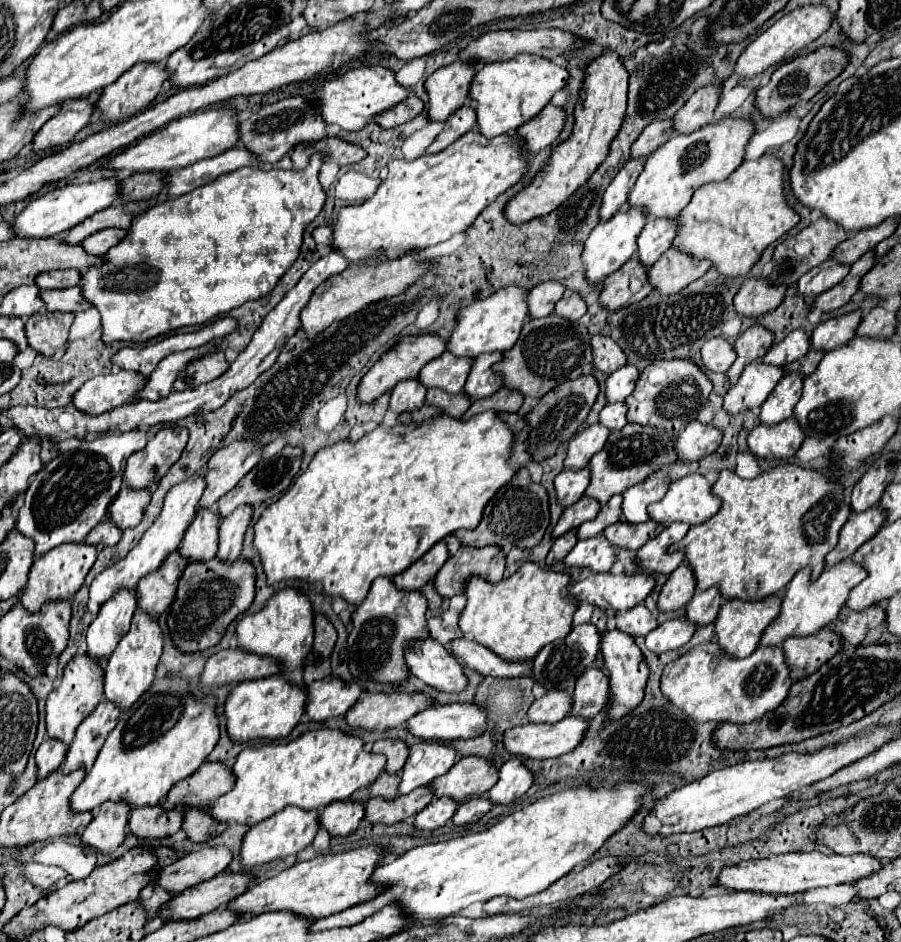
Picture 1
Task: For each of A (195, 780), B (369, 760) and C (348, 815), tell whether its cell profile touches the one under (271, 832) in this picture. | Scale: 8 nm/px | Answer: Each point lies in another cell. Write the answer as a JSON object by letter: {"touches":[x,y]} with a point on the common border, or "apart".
{"A":"apart","B":{"touches":[285,808]},"C":{"touches":[318,818]}}

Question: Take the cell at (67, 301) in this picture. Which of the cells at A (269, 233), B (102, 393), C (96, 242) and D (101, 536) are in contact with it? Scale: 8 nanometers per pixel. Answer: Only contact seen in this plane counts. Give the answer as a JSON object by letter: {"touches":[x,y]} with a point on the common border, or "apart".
{"A":{"touches":[84,297]},"B":"apart","C":"apart","D":"apart"}

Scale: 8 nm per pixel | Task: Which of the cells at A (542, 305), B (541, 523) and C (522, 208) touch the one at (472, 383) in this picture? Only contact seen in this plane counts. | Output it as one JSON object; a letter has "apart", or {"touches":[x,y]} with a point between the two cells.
{"A":"apart","B":"apart","C":"apart"}

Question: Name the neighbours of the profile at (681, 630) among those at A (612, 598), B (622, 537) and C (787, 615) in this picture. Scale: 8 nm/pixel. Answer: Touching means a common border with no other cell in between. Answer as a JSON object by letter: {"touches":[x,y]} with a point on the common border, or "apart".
{"A":"apart","B":"apart","C":"apart"}

